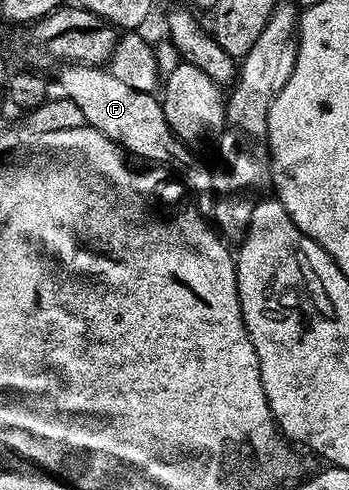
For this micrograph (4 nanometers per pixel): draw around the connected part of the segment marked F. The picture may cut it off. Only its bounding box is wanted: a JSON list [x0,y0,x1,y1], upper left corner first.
[58,61,214,195]

